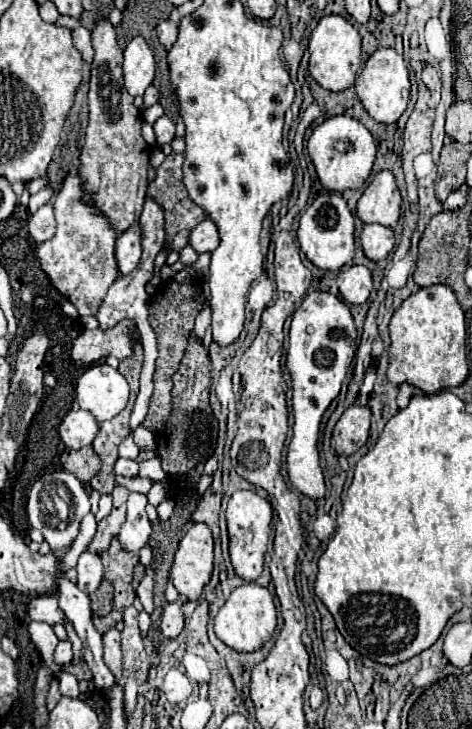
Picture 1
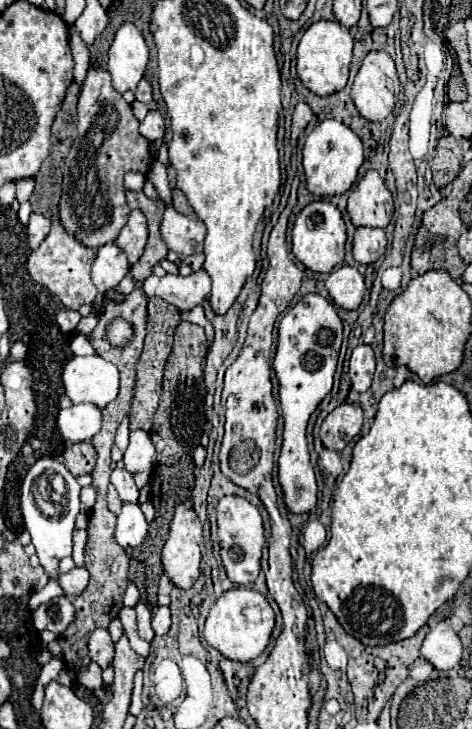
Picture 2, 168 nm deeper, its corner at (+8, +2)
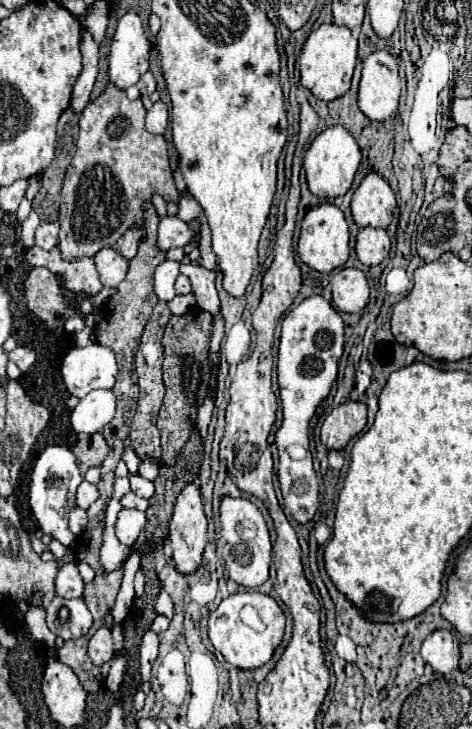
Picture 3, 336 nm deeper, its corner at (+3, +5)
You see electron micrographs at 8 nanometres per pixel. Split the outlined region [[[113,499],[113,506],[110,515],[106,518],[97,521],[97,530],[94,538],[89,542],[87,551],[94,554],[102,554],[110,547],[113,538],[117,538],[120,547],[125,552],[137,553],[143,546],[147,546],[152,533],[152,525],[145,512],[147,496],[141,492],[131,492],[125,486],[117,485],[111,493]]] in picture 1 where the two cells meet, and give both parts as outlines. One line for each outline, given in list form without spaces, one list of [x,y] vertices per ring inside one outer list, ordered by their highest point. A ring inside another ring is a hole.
[[[117,485],[113,489],[111,496],[113,506],[110,515],[97,521],[97,530],[94,538],[89,542],[87,551],[94,554],[102,554],[110,547],[113,538],[117,538],[127,514],[127,499],[131,491],[125,486]]]
[[[141,492],[128,495],[126,519],[117,537],[125,552],[137,553],[149,543],[153,523],[145,512],[147,504],[147,496]]]

